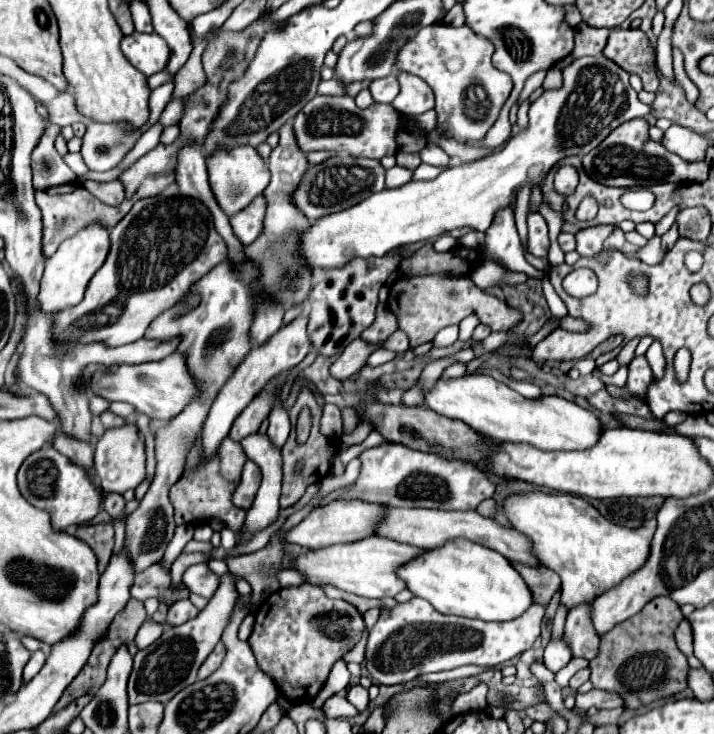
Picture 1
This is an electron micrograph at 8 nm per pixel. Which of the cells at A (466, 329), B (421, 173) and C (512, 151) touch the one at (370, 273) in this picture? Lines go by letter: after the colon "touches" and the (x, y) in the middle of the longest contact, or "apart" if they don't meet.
A: apart
B: apart
C: touches (355, 258)

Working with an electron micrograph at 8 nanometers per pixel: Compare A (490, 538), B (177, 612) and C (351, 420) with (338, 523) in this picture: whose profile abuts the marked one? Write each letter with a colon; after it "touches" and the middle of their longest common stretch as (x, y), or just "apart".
A: touches (381, 520)
B: apart
C: apart

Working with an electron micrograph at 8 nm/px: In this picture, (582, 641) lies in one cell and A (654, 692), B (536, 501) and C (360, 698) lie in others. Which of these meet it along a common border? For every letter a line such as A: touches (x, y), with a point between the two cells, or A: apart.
A: touches (599, 649)
B: touches (579, 604)
C: apart

